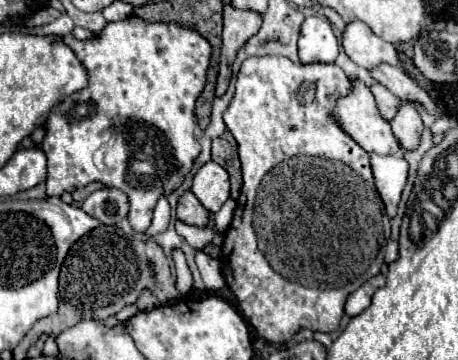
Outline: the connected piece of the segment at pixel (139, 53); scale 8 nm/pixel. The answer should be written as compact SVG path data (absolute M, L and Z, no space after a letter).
M140 17L108 23L96 39L78 41L72 35L64 35L60 39L84 65L88 85L52 107L42 123L42 127L48 127L42 141L42 149L48 157L46 195L60 197L64 192L72 193L74 189L86 187L92 182L116 187L130 197L128 221L132 229L144 233L150 227L158 197L174 191L184 181L200 153L200 143L194 135L194 103L206 85L212 45L192 27L180 27L176 23L148 23Z

